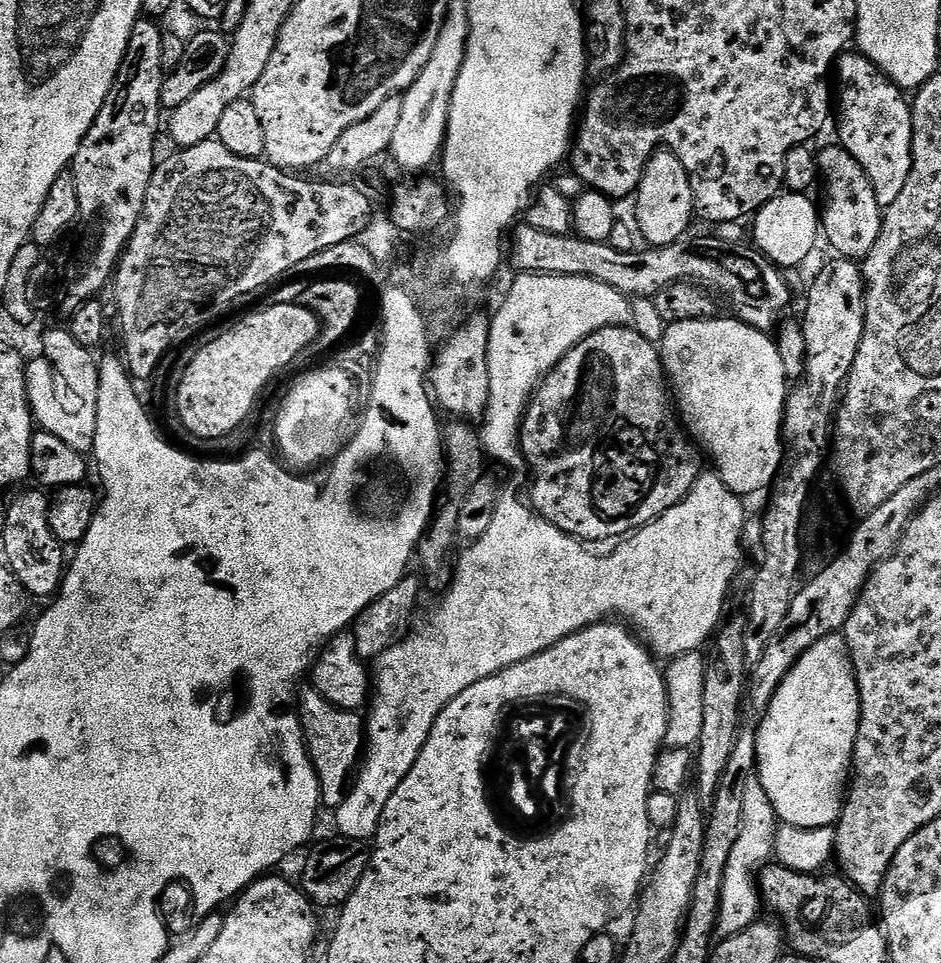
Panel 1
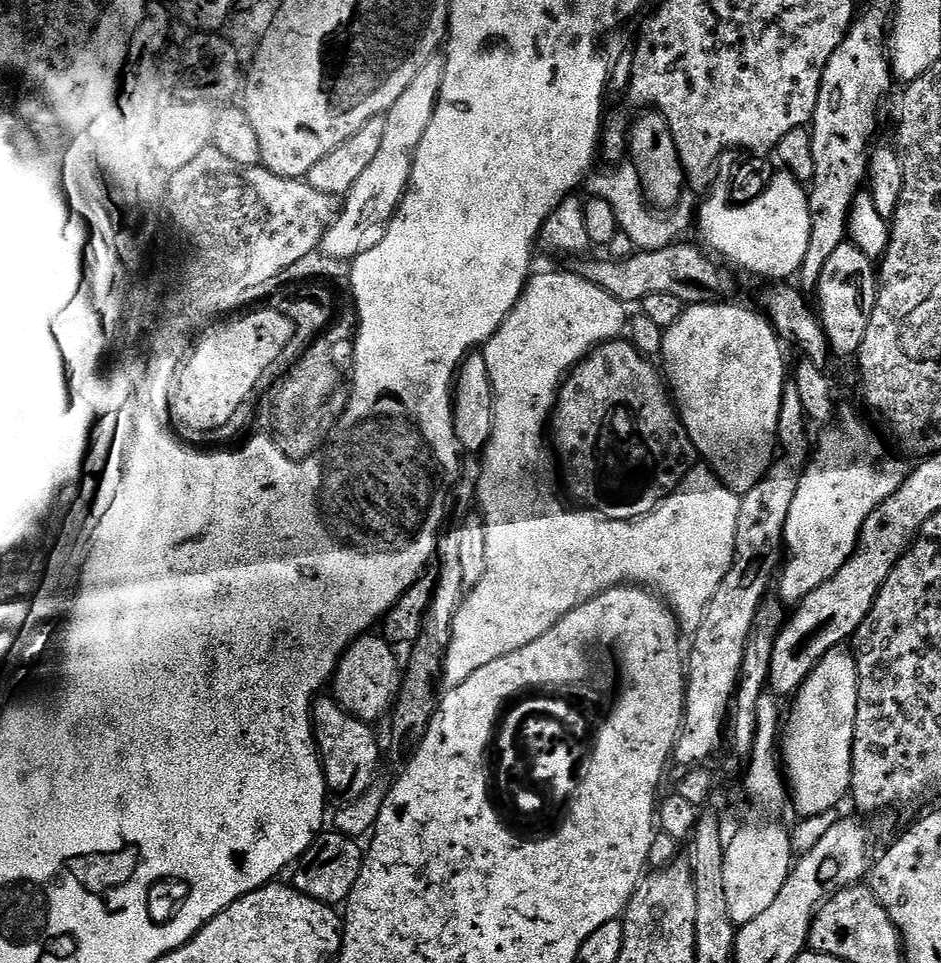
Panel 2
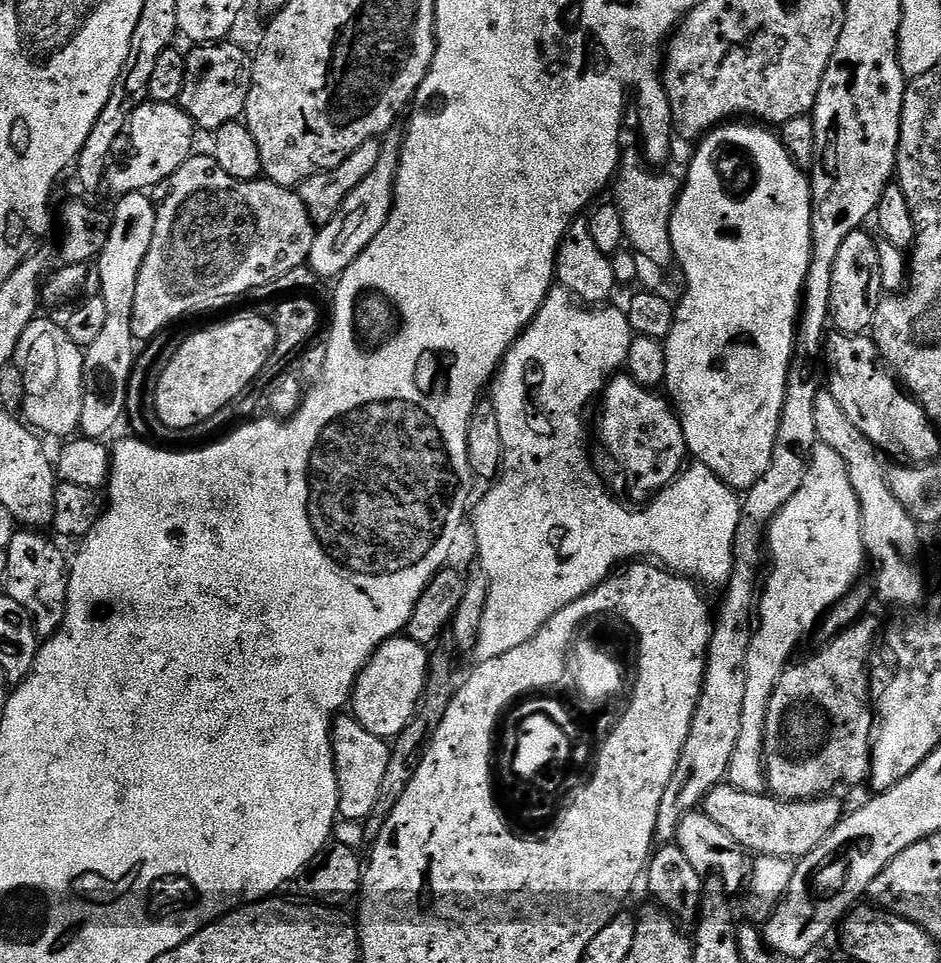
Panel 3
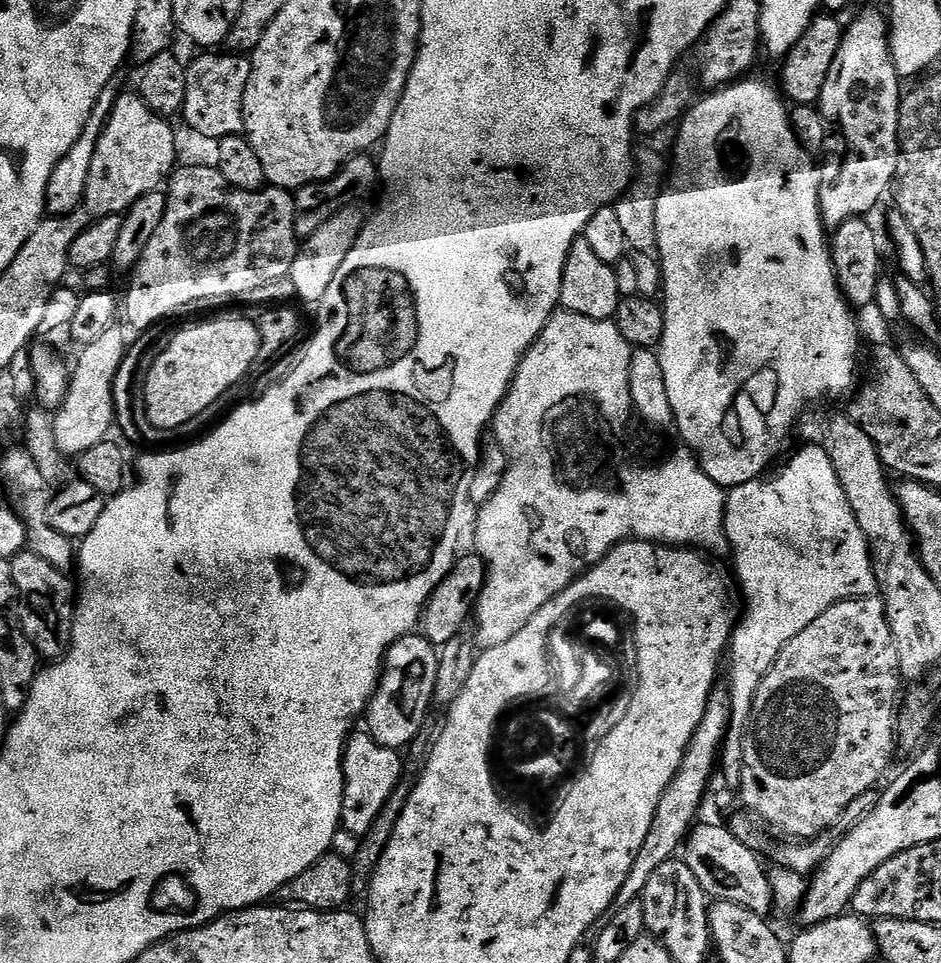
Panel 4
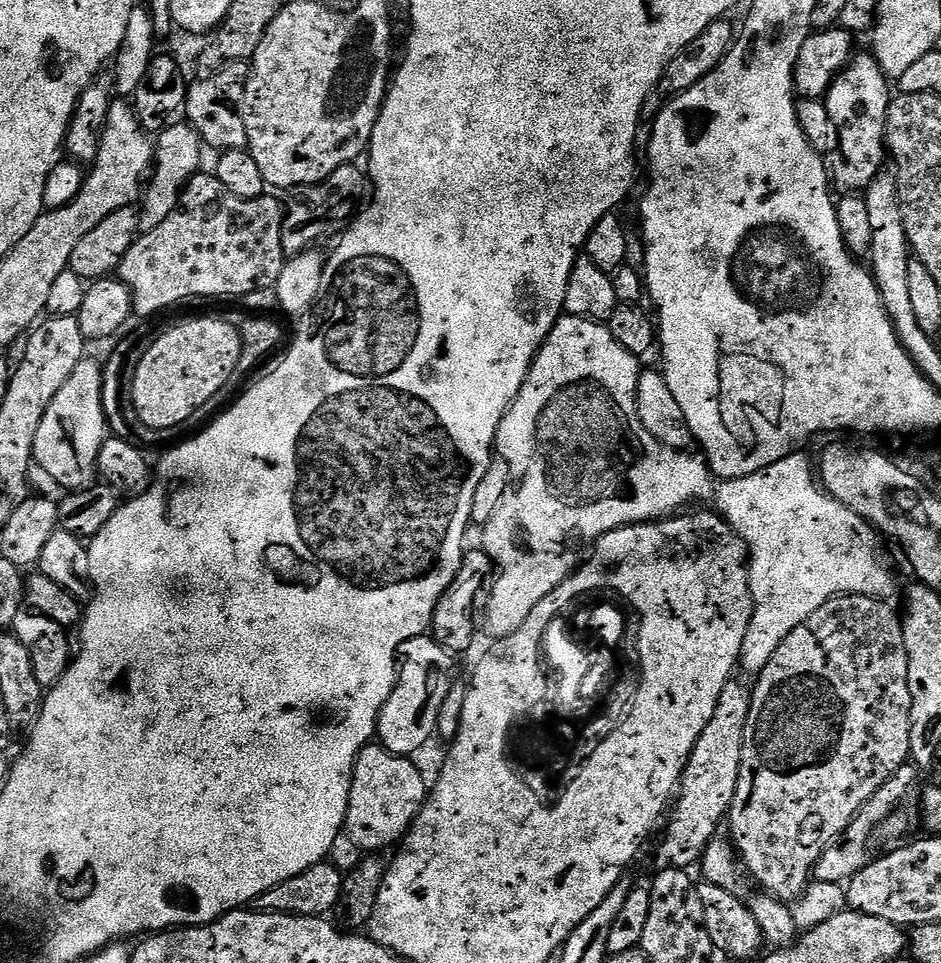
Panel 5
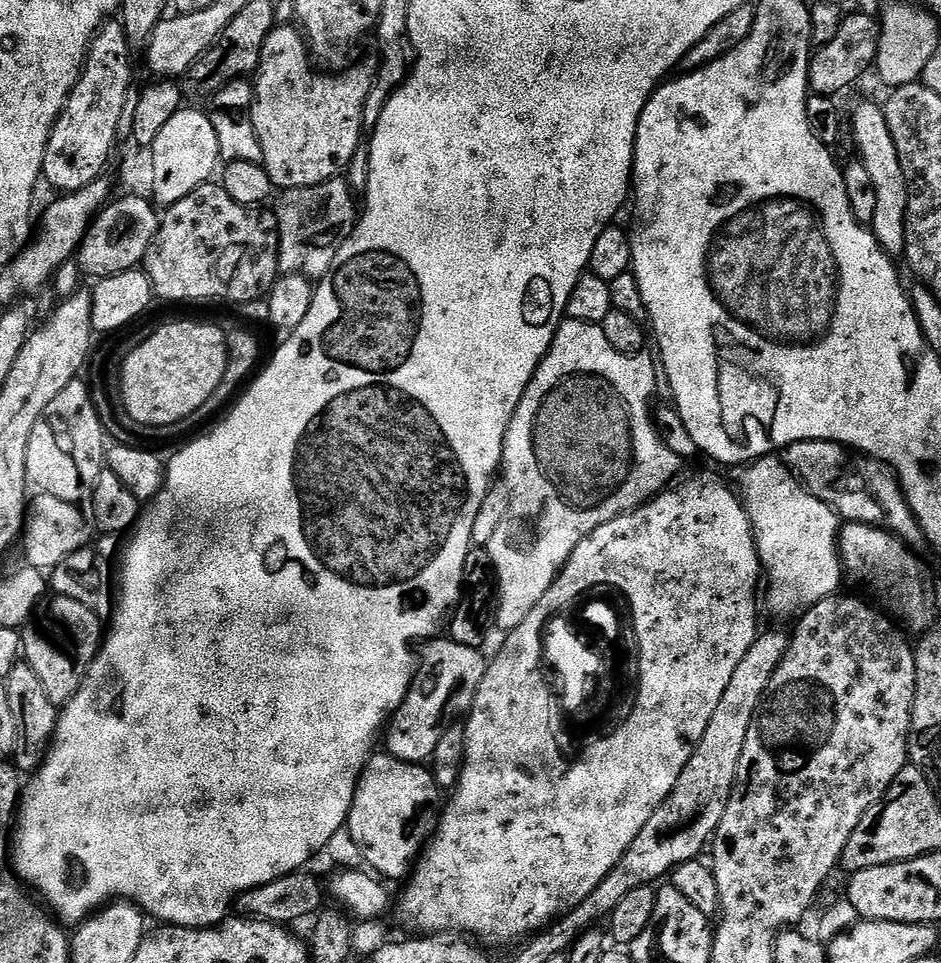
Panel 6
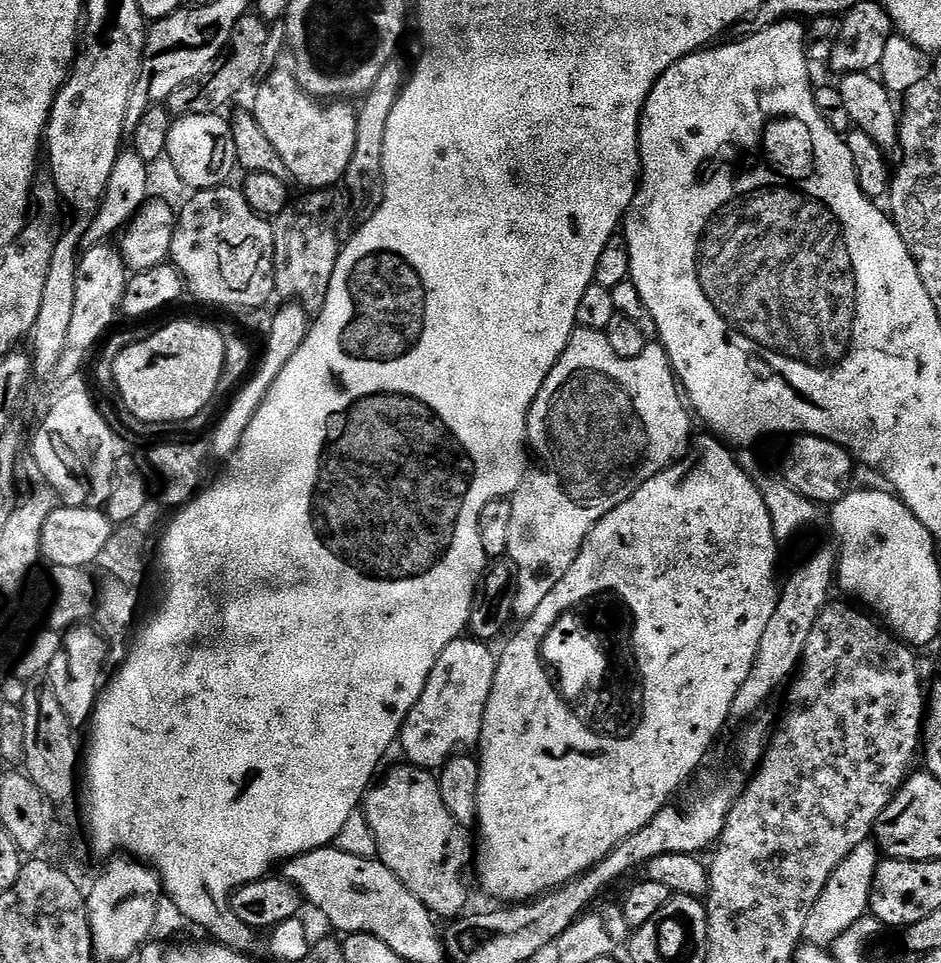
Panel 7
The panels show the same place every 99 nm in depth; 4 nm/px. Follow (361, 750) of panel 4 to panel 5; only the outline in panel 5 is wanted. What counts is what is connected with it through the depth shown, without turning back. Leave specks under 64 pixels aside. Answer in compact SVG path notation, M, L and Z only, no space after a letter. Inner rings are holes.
M376 742L365 746L364 749L356 755L356 764L352 768L352 785L350 786L350 794L348 795L348 812L344 816L343 827L346 829L346 834L350 838L354 838L356 845L358 845L365 853L376 854L379 853L379 848L388 848L391 844L393 844L393 846L399 845L404 837L408 835L408 829L416 820L416 816L420 812L420 807L422 807L425 800L427 800L430 791L429 781L424 781L423 774L411 764L412 762L413 761L409 759L409 757L395 756L394 753L388 752L383 746Z

